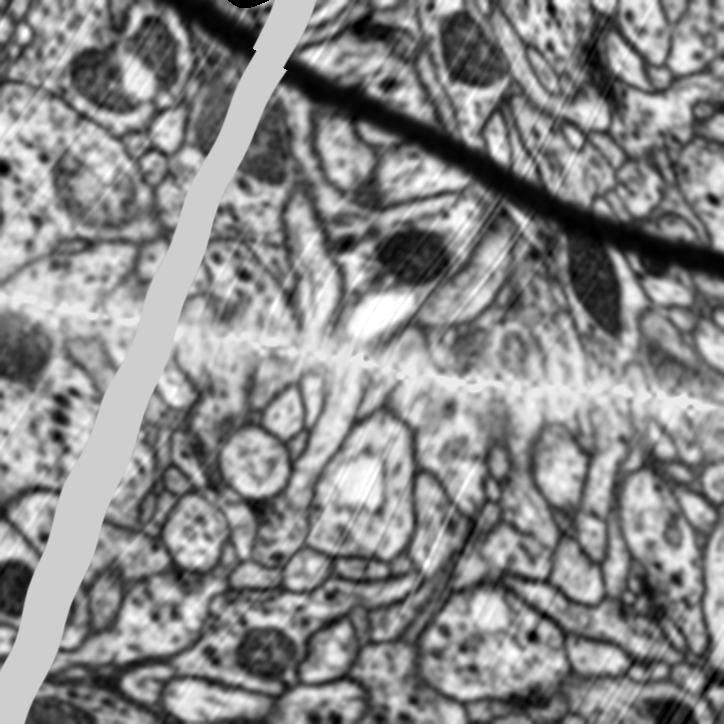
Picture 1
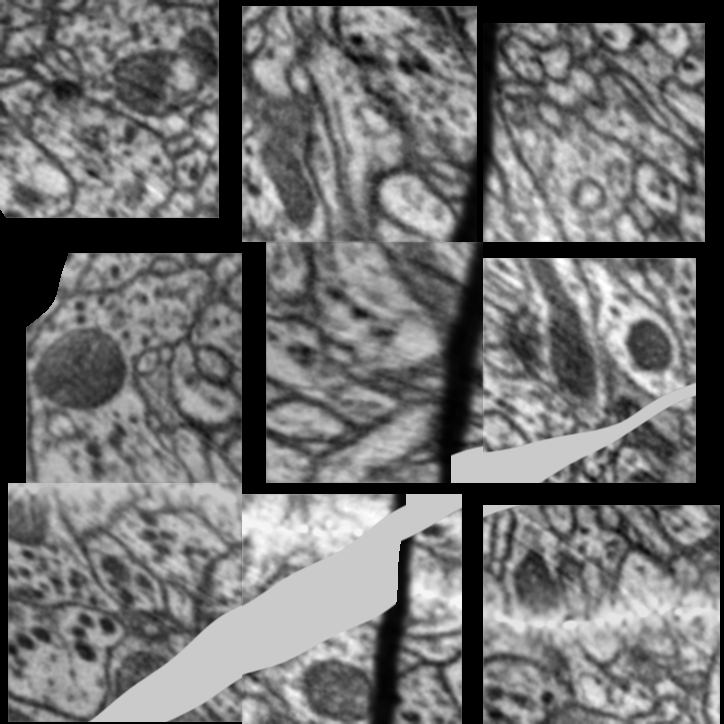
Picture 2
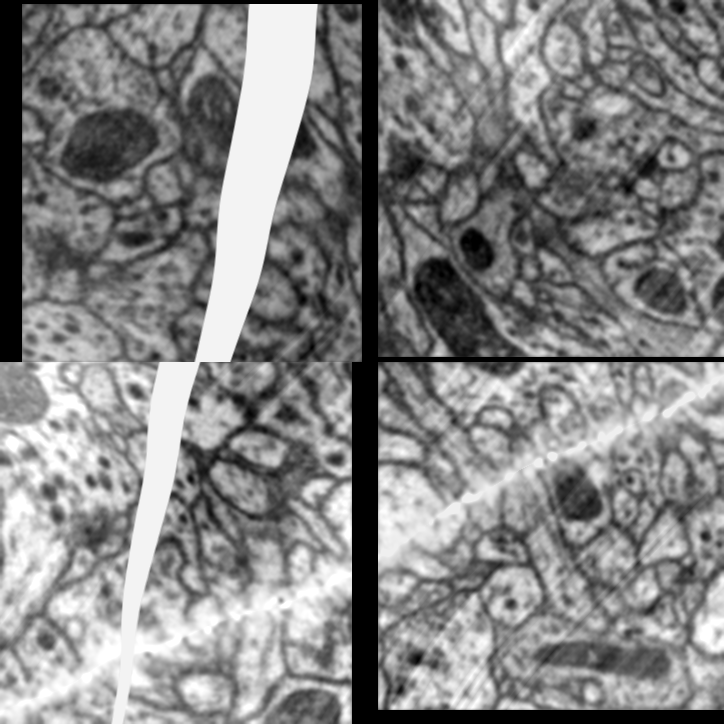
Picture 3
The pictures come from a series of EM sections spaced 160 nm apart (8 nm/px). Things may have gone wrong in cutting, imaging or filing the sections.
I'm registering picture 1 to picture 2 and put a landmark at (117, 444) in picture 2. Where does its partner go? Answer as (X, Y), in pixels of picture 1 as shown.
(64, 413)

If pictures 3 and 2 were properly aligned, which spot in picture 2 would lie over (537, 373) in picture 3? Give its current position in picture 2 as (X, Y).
(494, 411)

